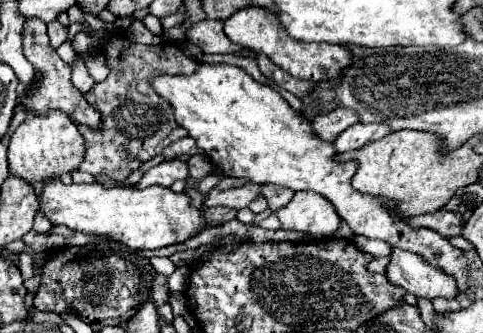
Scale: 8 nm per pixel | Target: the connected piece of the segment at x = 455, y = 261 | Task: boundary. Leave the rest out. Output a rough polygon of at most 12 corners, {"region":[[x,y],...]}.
{"region":[[243,68],[155,74],[175,122],[227,176],[317,192],[355,234],[467,288],[463,252],[349,184],[273,88]]}

